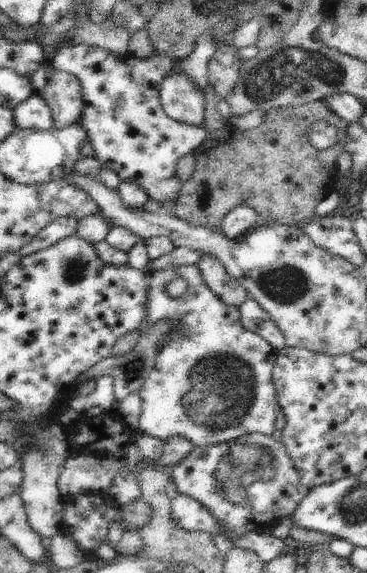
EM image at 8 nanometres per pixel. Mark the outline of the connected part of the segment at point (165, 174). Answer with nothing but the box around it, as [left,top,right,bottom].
[52,44,209,204]

